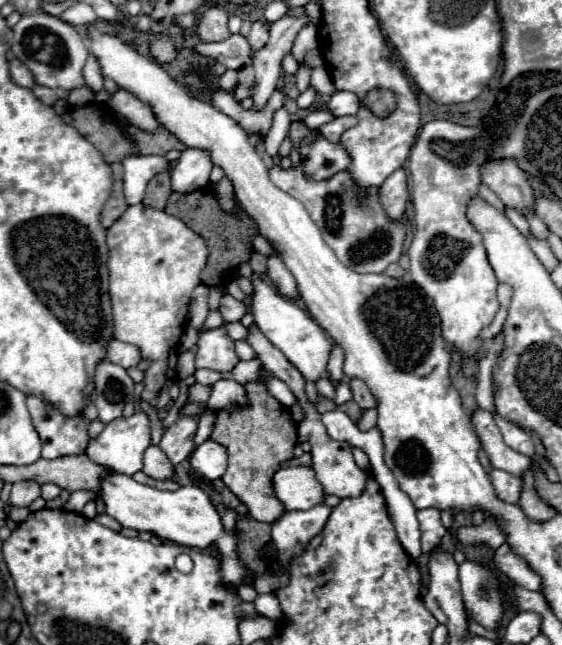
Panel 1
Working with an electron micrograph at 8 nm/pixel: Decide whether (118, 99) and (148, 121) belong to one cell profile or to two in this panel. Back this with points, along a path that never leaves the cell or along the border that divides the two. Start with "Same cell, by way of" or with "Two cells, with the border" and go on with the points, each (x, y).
Same cell, by way of (128, 109)

